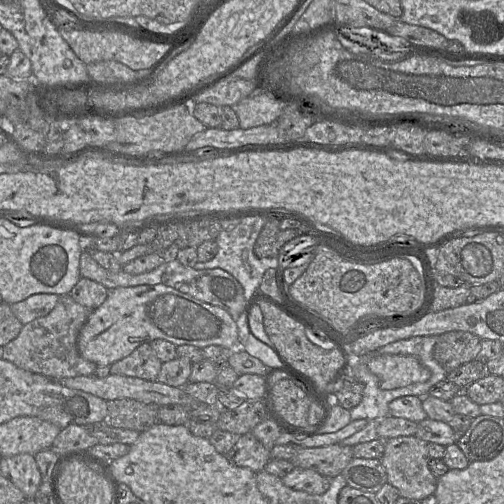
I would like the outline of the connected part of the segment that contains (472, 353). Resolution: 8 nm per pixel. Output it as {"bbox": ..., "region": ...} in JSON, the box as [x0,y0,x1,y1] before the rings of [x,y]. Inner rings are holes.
{"bbox":[433,331,481,372],"region":[[[451,331],[439,335],[433,350],[434,359],[450,372],[477,359],[481,339],[466,331]]]}

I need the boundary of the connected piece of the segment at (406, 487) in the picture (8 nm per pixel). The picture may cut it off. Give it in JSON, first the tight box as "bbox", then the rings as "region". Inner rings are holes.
{"bbox":[380,435,437,500],"region":[[[415,435],[384,440],[384,452],[380,460],[387,474],[387,482],[398,490],[401,497],[422,500],[434,494],[437,478],[429,468],[427,442]]]}

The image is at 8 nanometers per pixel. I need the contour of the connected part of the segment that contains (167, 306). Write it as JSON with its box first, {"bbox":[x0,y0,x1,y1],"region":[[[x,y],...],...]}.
{"bbox":[77,284,238,366],"region":[[[163,284],[117,287],[108,291],[106,300],[92,310],[80,330],[77,348],[80,355],[97,366],[109,366],[144,343],[163,339],[176,346],[192,345],[203,349],[220,345],[238,347],[238,327],[223,308],[205,303]]]}

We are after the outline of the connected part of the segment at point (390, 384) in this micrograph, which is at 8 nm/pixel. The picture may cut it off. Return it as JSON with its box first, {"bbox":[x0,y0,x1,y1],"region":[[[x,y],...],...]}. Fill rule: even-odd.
{"bbox":[366,353,431,390],"region":[[[368,353],[366,365],[377,376],[382,389],[392,390],[410,384],[423,383],[431,377],[431,371],[415,356]]]}

